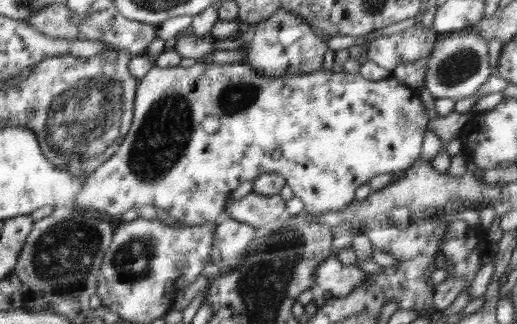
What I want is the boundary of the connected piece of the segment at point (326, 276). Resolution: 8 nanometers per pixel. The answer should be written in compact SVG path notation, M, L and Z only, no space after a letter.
M330 255L314 269L315 284L334 297L344 298L354 287L369 285L370 274L362 271L356 264L344 265L336 255Z

